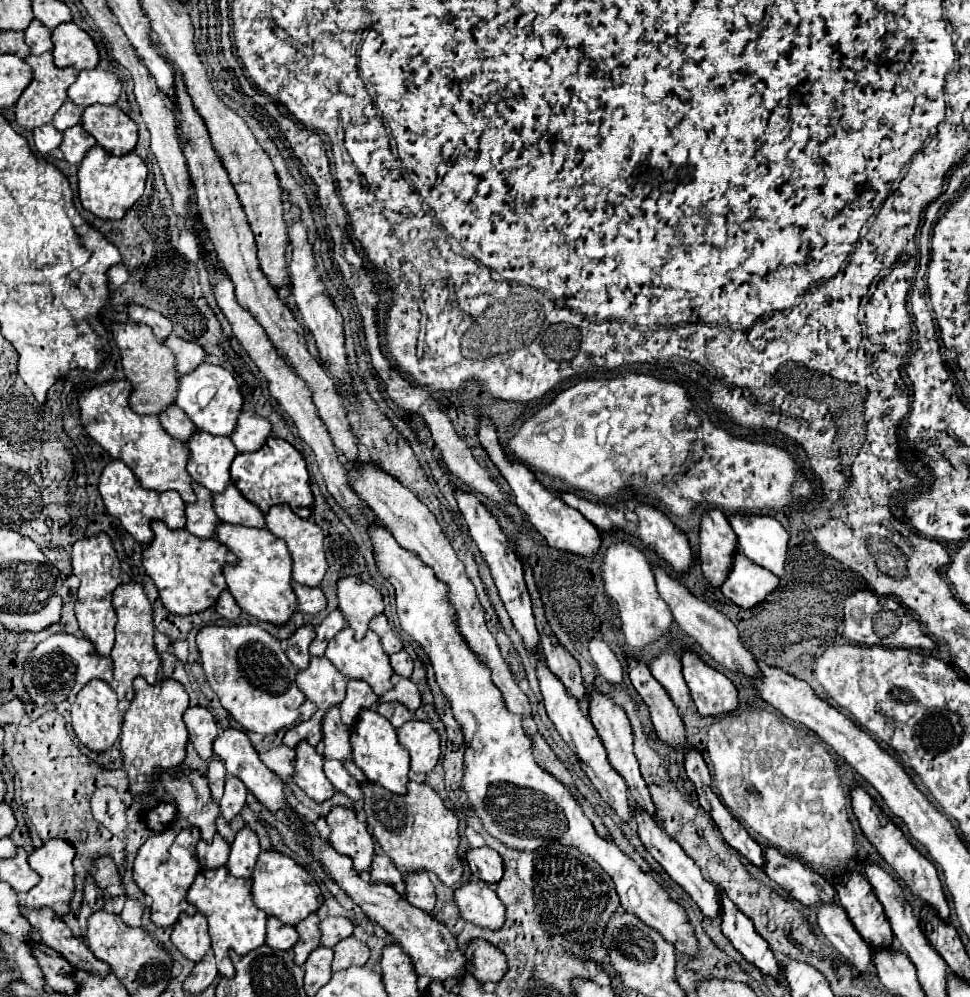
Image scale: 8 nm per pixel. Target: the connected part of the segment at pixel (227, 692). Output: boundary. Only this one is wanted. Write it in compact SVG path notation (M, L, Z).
M205 626L197 634L201 664L221 706L249 732L273 734L289 728L299 718L299 706L305 694L297 690L297 666L287 658L283 644L267 634L261 626Z

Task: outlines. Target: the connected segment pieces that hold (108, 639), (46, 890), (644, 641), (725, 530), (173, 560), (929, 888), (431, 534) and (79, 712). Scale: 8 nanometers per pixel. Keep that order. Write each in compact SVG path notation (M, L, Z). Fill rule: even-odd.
M99 534L93 538L83 538L73 544L73 574L81 580L81 586L77 590L77 602L75 602L75 616L79 620L79 628L85 634L89 642L93 642L99 656L109 656L113 642L115 642L115 614L111 606L111 596L115 588L121 584L121 570L117 566L117 556L113 550L113 542L107 534ZM111 556L115 558L113 568L103 566L103 558Z
M59 838L45 842L33 854L29 854L29 864L41 876L41 882L23 896L23 904L27 908L33 908L33 910L51 908L61 918L65 914L69 914L71 900L73 900L73 894L75 894L75 872L73 872L73 864L71 864L73 856L75 856L75 848L69 842L59 840Z
M627 540L613 542L603 556L601 578L605 584L605 592L617 602L621 628L625 634L625 644L631 650L639 650L639 648L651 644L653 640L657 640L661 634L669 632L669 628L673 624L671 610L665 604L665 600L657 594L651 566L637 546L633 546Z
M717 508L709 510L701 518L699 528L699 562L705 578L719 588L729 574L733 562L733 552L737 550L737 538L725 518Z
M155 520L151 528L155 530L155 540L143 550L143 566L147 576L151 576L151 580L155 582L165 608L171 614L189 616L215 606L217 614L221 614L225 620L229 622L237 620L241 616L241 608L229 594L223 576L223 566L235 564L237 556L229 552L229 548L215 538L205 540L189 534L187 530L169 530L159 520Z
M851 788L851 806L853 806L853 812L859 820L859 826L865 834L865 838L877 848L881 858L899 874L899 878L909 886L909 890L915 896L919 896L929 906L933 906L937 910L937 914L941 916L941 920L949 922L949 906L947 906L947 900L945 900L945 894L941 888L941 880L937 876L935 866L909 844L909 840L903 836L903 832L891 822L891 818L873 802L873 798L865 790Z
M361 464L357 470L349 470L349 482L353 486L353 490L359 494L359 498L363 498L371 510L377 514L379 522L393 534L393 538L405 548L405 550L411 550L415 554L419 554L419 558L429 566L433 568L437 580L441 580L443 584L449 586L449 604L453 606L455 610L455 618L457 618L457 628L461 632L461 636L465 638L467 646L471 648L471 652L481 660L481 664L485 664L491 672L491 682L501 690L503 694L503 702L505 702L505 708L513 714L519 714L523 718L523 728L525 728L525 734L533 740L533 754L535 754L535 760L537 764L553 774L561 784L565 784L573 798L579 802L579 806L589 814L589 818L593 820L593 826L597 830L599 836L607 836L607 840L611 840L611 834L609 830L605 828L605 824L601 822L599 814L595 812L595 808L579 794L579 790L575 788L575 782L571 778L571 772L565 768L565 764L555 756L555 752L549 748L549 744L545 742L545 738L539 734L537 730L537 724L533 720L533 712L531 712L531 704L529 704L529 698L521 692L521 688L517 686L517 682L513 680L513 674L509 670L509 666L505 664L499 648L497 648L497 642L493 638L493 634L487 630L485 626L485 618L483 618L483 608L475 596L475 586L471 584L471 580L467 578L465 574L465 566L463 562L457 558L455 550L451 548L449 540L445 538L441 526L437 524L435 516L429 512L429 508L411 492L407 490L403 484L399 484L399 480L395 480L391 474L383 472L383 470L375 470L371 464Z
M101 680L89 682L77 694L77 698L71 706L71 726L83 746L87 746L93 752L105 752L115 744L115 740L119 738L119 732L121 732L121 724L123 724L123 714L117 708L117 702L119 700L117 700L115 690Z

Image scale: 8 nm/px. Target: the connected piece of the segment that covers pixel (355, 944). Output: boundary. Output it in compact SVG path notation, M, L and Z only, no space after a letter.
M349 936L341 940L335 948L335 960L333 960L333 972L345 970L349 966L363 966L369 958L369 948L363 940Z

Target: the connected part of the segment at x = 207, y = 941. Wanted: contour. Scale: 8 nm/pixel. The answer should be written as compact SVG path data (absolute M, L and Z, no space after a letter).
M197 912L195 916L181 914L177 926L171 932L173 946L189 960L199 962L211 948L211 938L207 934L207 918Z

